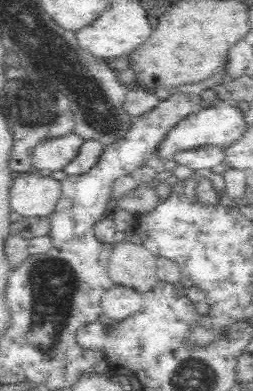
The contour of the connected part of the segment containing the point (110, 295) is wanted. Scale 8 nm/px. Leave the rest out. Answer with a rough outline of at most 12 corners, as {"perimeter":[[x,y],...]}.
{"perimeter":[[115,285],[100,302],[112,325],[133,317],[143,306],[135,290]]}

